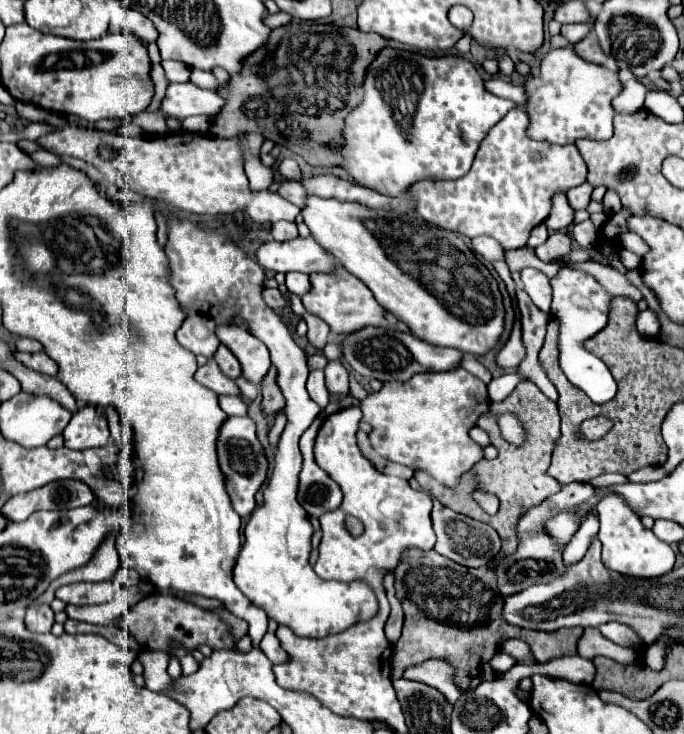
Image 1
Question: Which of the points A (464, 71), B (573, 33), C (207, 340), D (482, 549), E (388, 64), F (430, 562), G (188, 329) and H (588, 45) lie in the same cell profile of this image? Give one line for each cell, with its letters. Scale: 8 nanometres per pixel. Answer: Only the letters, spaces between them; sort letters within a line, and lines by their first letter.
A E
B
C G
D
F
H

